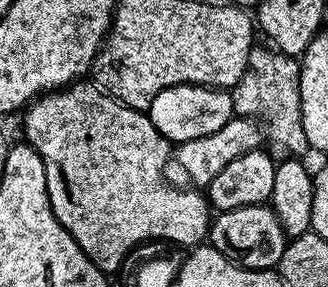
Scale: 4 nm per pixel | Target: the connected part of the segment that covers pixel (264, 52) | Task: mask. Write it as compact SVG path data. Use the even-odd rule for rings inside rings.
M260 46L252 47L251 53L249 54L249 62L247 63L247 69L245 74L241 74L241 78L235 83L234 89L231 92L233 98L233 106L235 107L235 116L245 116L256 122L258 122L264 133L266 143L269 145L272 153L278 154L283 158L299 158L304 154L303 151L308 151L309 145L305 138L305 126L301 122L301 82L299 81L299 69L301 67L300 61L293 56L286 56L283 52L276 50L274 47L266 46L267 48L259 48Z

